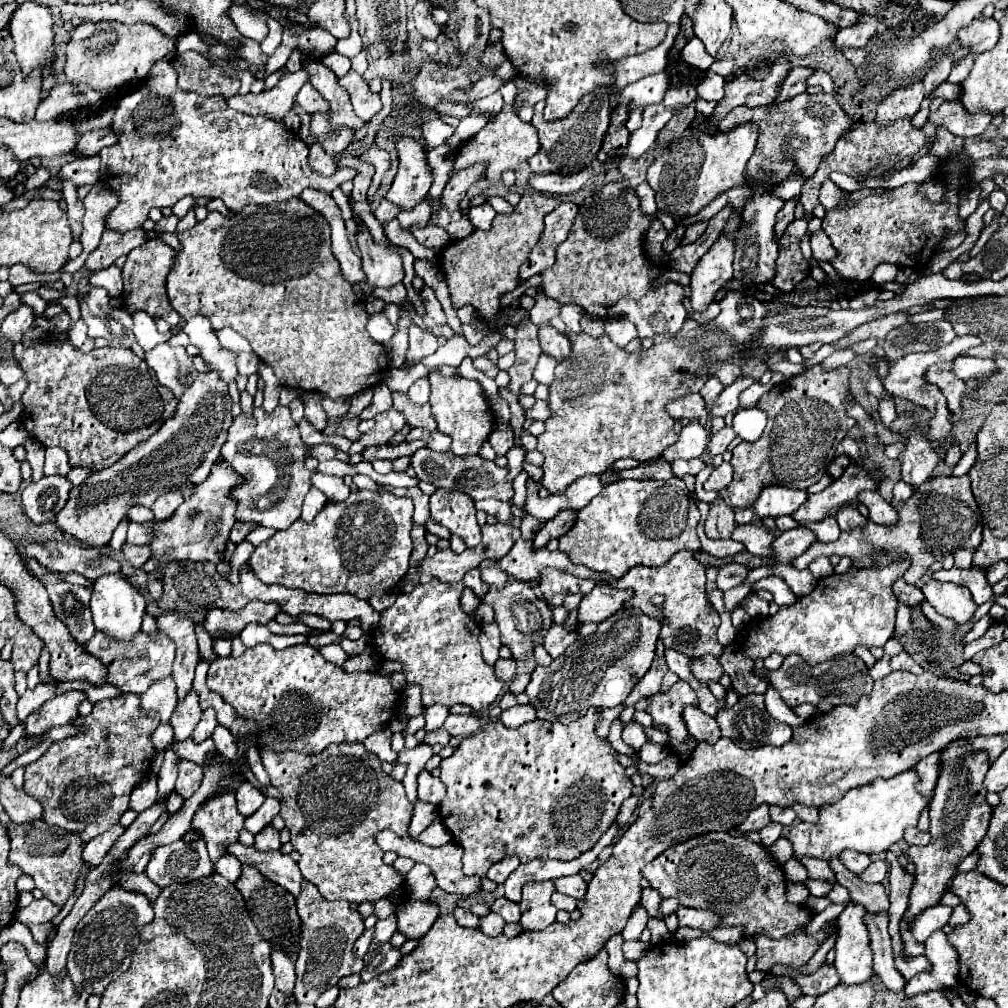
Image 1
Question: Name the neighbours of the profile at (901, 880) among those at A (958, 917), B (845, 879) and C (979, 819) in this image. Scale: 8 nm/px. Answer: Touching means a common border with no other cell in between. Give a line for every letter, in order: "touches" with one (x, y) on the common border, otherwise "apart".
A: apart
B: touches (888, 900)
C: touches (908, 898)

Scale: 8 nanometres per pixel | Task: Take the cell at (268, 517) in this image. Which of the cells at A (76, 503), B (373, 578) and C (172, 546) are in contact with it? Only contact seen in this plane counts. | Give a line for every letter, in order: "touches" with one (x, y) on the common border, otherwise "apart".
A: touches (226, 437)
B: touches (288, 527)
C: touches (234, 487)

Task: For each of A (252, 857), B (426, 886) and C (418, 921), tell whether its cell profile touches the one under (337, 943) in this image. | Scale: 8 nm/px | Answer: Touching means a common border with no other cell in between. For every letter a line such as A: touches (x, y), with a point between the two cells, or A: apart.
A: touches (300, 889)
B: apart
C: apart

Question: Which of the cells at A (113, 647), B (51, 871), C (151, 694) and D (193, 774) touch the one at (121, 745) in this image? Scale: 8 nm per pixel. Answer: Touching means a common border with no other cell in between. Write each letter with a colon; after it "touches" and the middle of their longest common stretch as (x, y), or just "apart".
A: touches (133, 693)
B: touches (64, 829)
C: touches (149, 710)
D: apart

